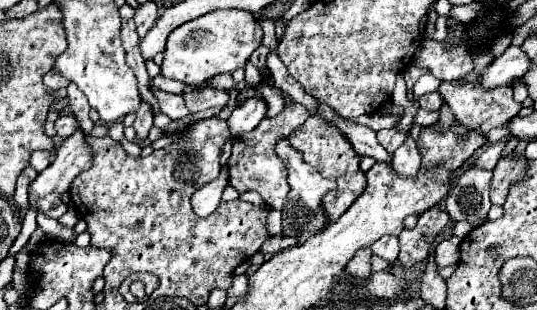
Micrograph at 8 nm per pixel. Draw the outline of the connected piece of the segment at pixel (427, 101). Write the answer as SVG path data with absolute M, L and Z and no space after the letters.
M430 92L430 94L426 94L426 96L422 96L420 100L420 108L426 108L426 110L440 110L440 106L442 106L442 96L438 94L438 92Z

